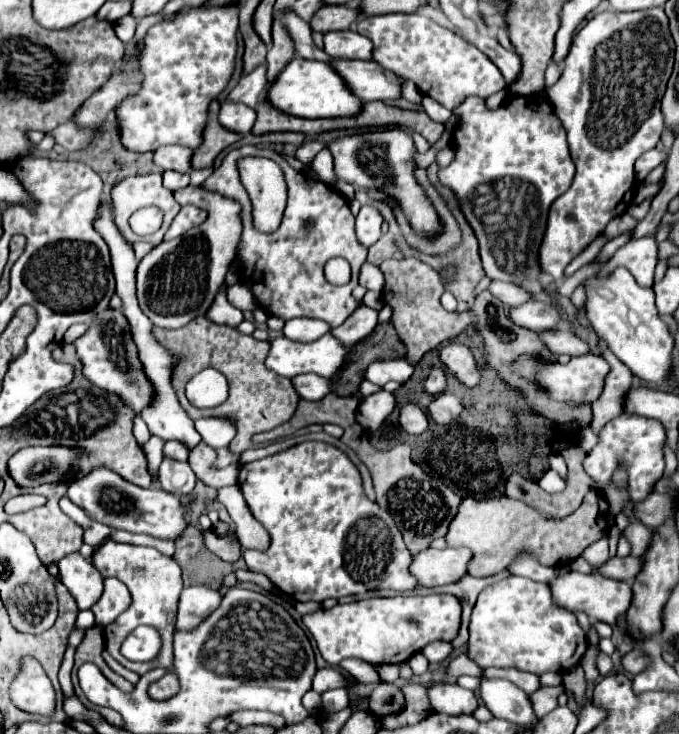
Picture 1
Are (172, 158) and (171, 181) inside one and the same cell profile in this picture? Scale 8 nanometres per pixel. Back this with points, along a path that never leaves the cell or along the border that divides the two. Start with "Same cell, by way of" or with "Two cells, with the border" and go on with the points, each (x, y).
Two cells, with the border (164, 171), (174, 170), (181, 173), (190, 173)

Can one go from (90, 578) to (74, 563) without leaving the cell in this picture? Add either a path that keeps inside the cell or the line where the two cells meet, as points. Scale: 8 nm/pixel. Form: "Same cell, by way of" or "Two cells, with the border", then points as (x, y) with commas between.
Same cell, by way of (71, 576)

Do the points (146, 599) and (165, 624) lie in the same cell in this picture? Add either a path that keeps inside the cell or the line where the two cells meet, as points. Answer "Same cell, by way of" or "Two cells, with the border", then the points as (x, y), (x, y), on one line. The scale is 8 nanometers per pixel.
Same cell, by way of (151, 613)

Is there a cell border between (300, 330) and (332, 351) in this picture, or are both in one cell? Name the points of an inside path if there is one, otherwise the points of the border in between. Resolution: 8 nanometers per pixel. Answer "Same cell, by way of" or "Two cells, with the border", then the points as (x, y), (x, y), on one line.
Two cells, with the border (281, 333), (282, 335), (285, 335), (287, 338), (290, 338), (291, 340), (304, 343), (314, 342), (315, 340), (322, 338), (325, 334), (330, 333)

